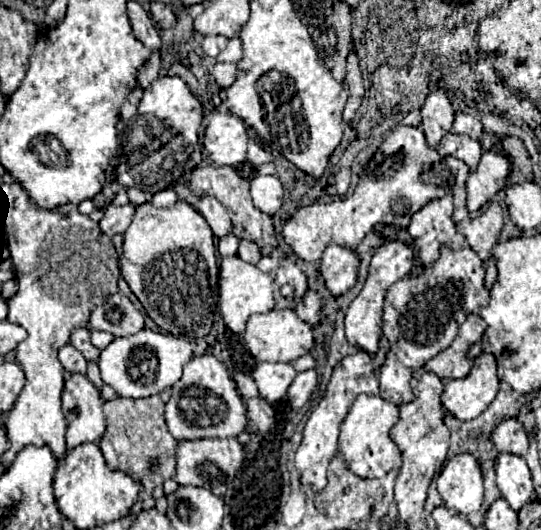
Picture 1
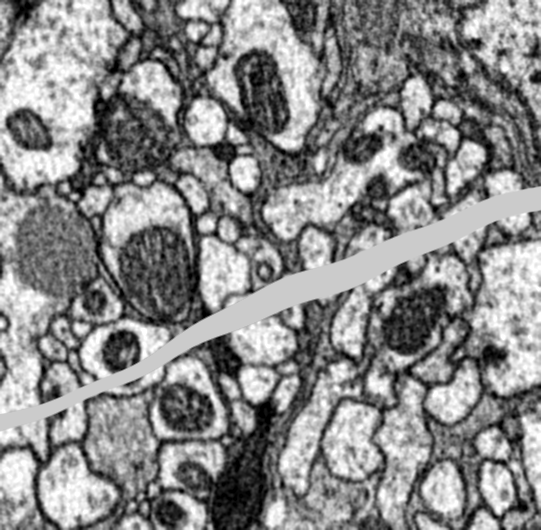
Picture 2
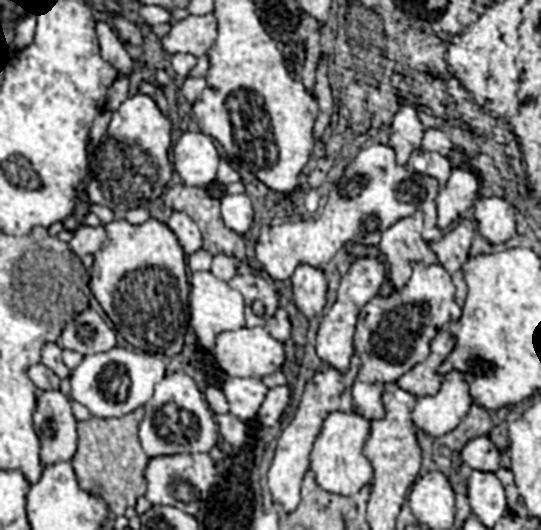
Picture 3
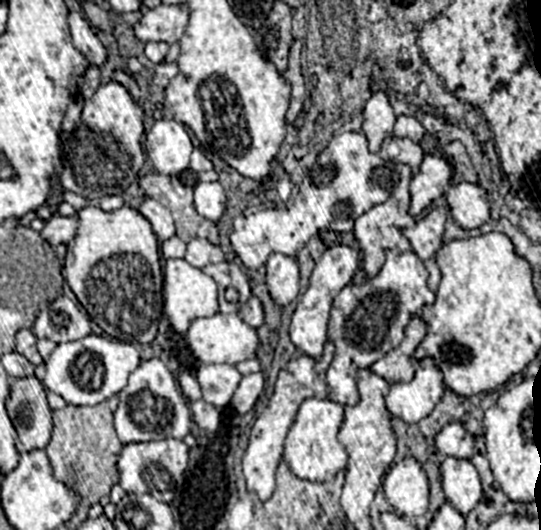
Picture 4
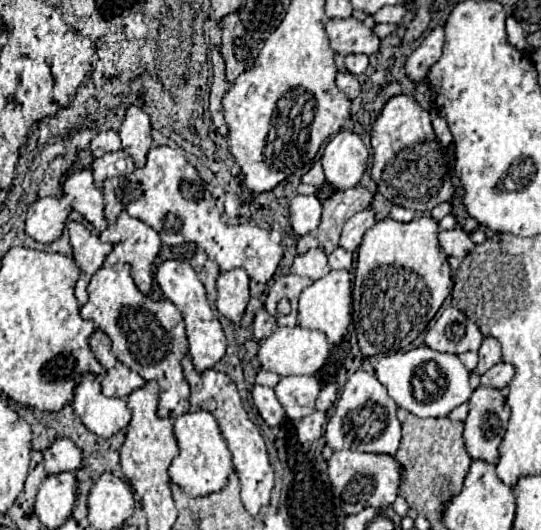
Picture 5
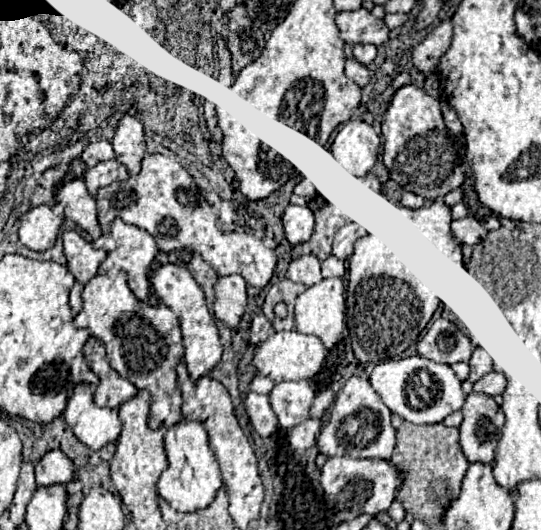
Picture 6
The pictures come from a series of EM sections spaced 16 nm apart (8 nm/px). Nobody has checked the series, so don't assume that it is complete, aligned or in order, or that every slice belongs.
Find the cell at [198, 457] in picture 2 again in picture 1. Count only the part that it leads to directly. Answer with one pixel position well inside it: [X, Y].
[209, 464]

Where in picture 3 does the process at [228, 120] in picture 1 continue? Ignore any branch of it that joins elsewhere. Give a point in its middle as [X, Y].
[196, 159]

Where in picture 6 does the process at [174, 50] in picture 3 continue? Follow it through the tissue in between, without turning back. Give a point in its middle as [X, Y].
[357, 27]

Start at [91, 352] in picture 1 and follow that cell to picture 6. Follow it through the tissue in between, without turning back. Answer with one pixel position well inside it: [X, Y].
[480, 363]

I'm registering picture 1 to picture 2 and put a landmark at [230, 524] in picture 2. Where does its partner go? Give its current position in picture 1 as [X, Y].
[247, 520]

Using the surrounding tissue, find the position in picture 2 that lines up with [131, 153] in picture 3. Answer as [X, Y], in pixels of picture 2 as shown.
[140, 115]

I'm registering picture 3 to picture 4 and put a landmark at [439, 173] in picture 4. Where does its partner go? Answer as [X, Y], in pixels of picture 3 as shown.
[466, 187]

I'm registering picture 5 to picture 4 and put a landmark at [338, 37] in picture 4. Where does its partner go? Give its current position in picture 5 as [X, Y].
[174, 51]

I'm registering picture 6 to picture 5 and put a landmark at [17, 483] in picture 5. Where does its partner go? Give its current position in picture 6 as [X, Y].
[7, 494]

